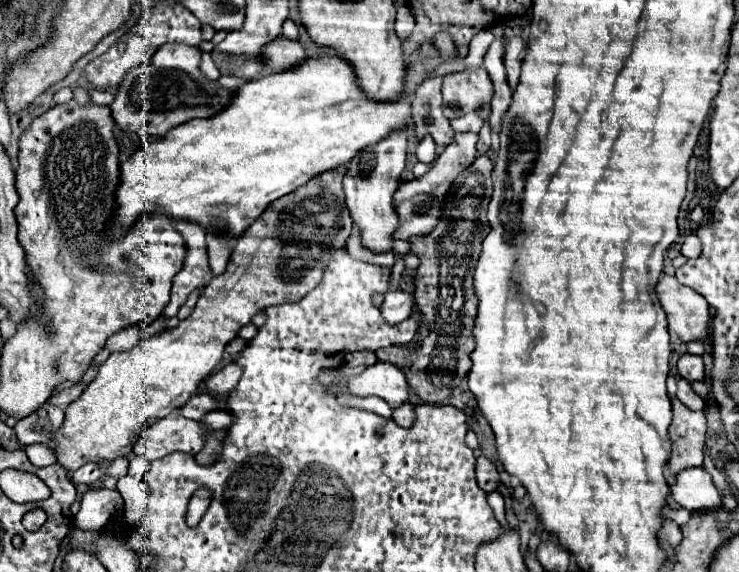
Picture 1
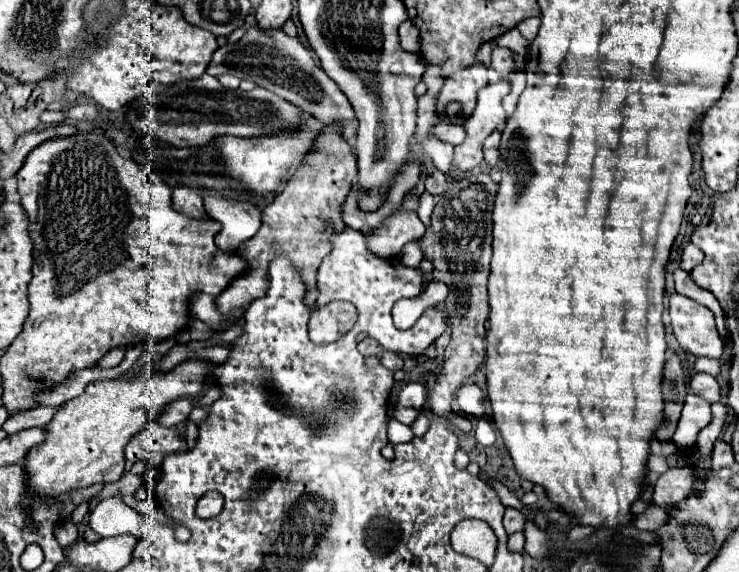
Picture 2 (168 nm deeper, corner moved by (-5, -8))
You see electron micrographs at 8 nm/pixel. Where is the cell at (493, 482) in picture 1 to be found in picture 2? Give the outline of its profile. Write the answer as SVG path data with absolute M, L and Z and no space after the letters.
M507 508L505 510L505 516L503 516L503 524L505 524L505 530L509 532L509 534L513 534L513 532L521 532L523 530L523 512L519 512L519 510L515 510L515 508Z

